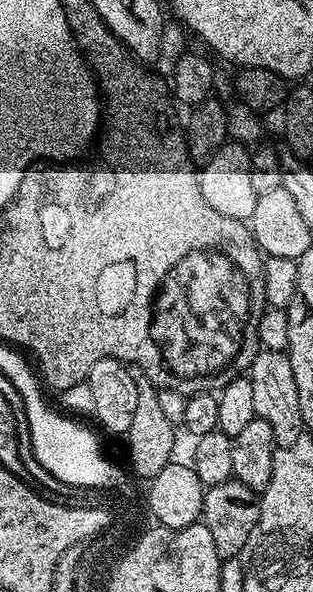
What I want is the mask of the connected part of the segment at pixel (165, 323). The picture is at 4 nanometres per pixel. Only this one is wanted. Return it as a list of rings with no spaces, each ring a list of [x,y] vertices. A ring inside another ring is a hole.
[[[209,245],[194,248],[187,247],[184,255],[175,259],[168,266],[168,270],[164,271],[160,279],[157,279],[156,287],[153,287],[152,296],[148,300],[148,342],[152,343],[154,349],[158,349],[162,353],[161,357],[159,357],[160,372],[162,372],[163,376],[169,378],[170,386],[176,391],[188,392],[191,395],[197,395],[200,391],[213,392],[216,385],[229,383],[238,377],[238,372],[241,370],[242,352],[246,341],[251,339],[253,331],[258,327],[259,322],[262,321],[268,302],[268,298],[264,292],[258,290],[257,282],[255,285],[251,273],[254,273],[251,266],[232,258],[232,255],[229,255],[228,251],[224,251],[221,245]]]

